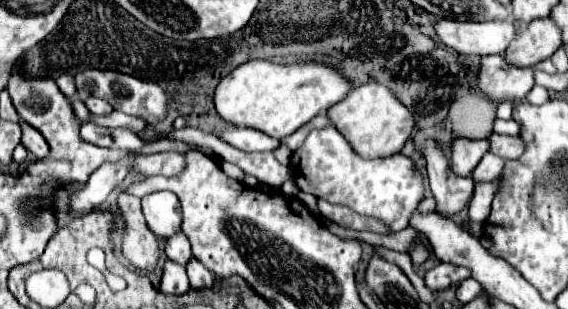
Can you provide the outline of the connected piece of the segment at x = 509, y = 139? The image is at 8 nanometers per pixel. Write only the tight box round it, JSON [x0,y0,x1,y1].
[488,134,524,158]

